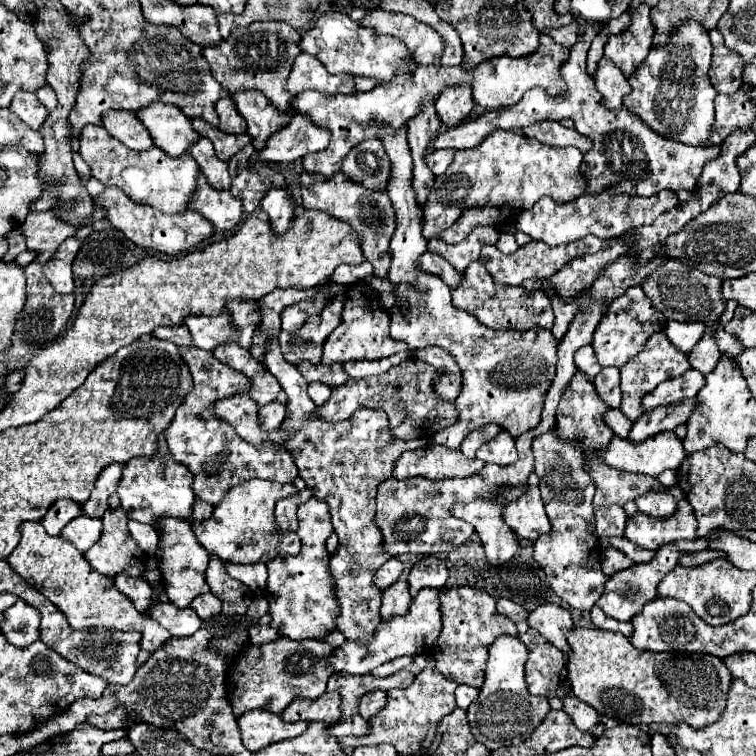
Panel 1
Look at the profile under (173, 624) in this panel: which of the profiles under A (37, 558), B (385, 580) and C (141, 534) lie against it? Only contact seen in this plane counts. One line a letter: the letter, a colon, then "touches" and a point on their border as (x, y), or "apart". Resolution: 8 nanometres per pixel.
A: touches (160, 624)
B: apart
C: apart

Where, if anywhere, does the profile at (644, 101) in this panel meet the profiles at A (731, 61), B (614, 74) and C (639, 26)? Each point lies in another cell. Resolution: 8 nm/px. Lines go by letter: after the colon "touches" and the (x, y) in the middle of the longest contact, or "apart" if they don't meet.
A: touches (710, 64)
B: touches (628, 92)
C: touches (639, 63)

